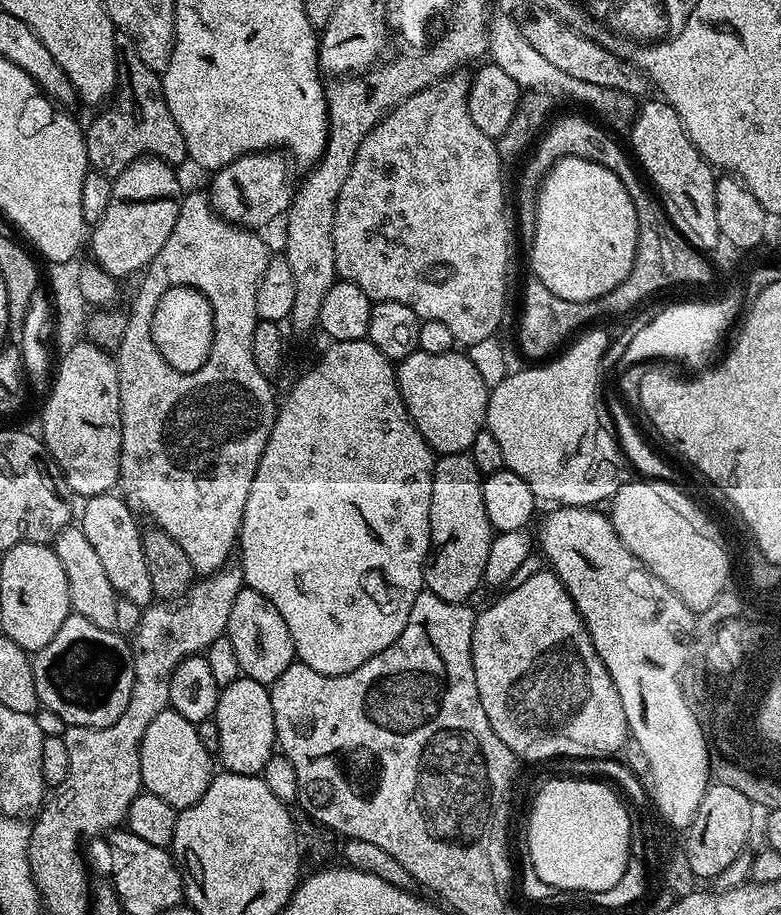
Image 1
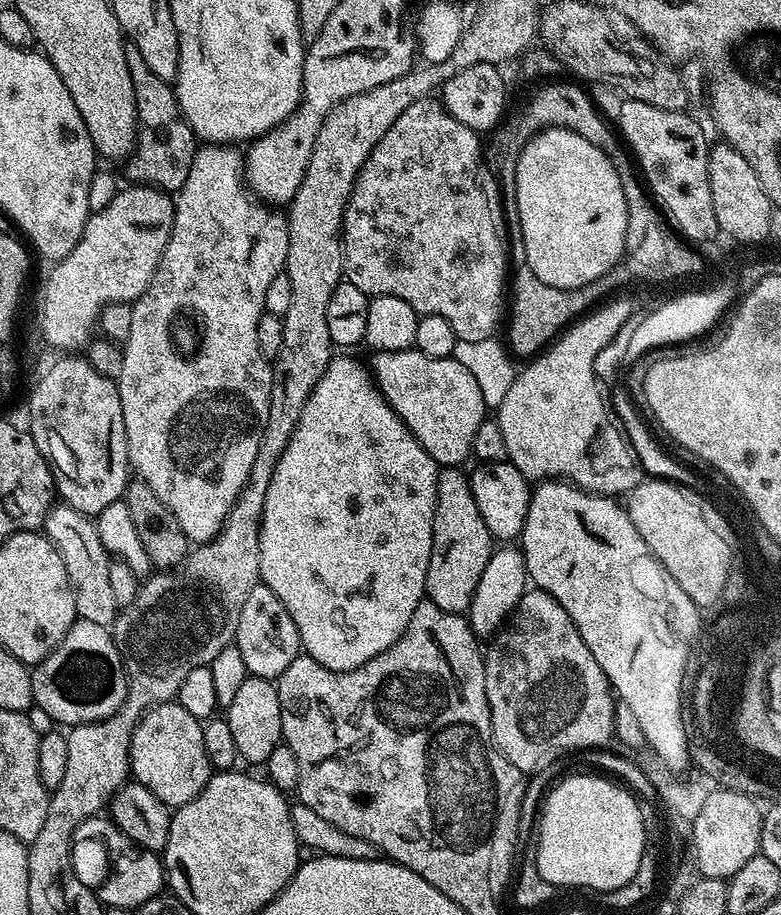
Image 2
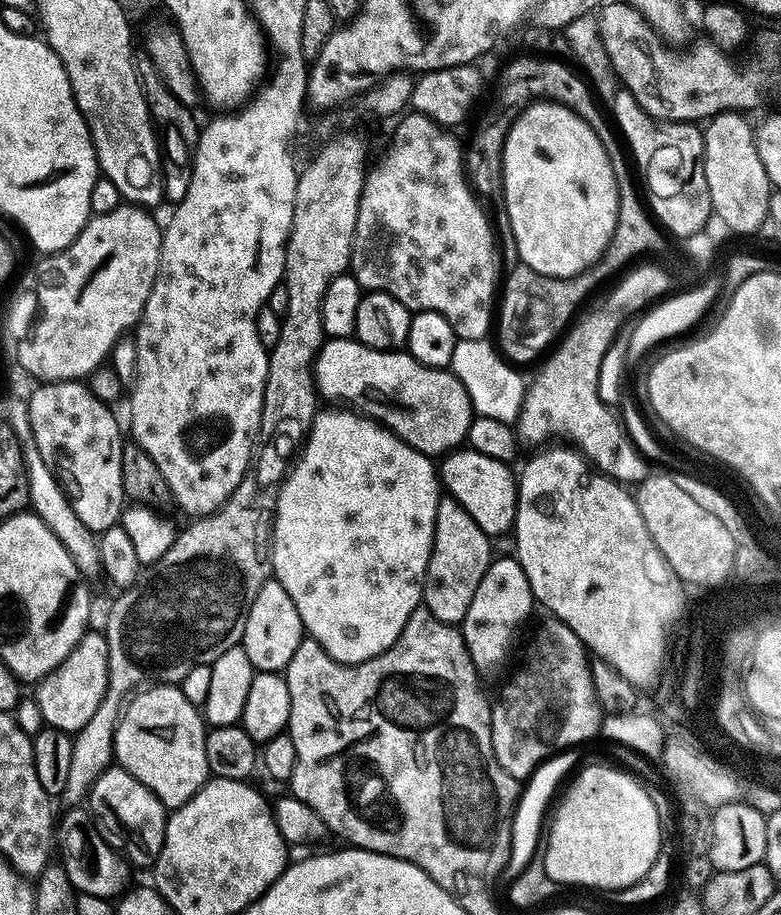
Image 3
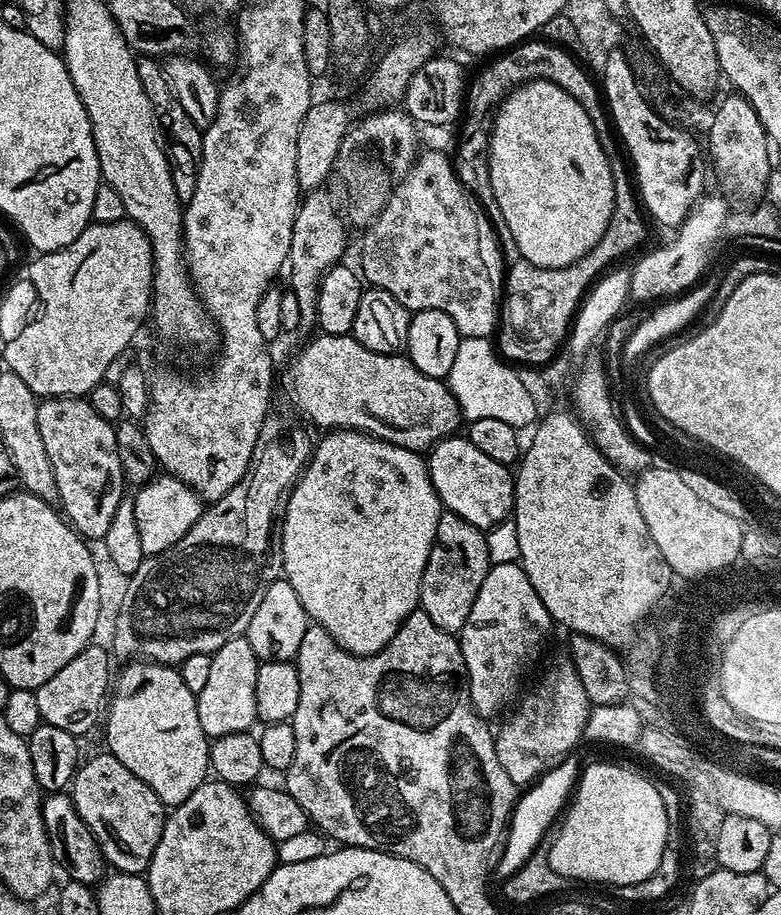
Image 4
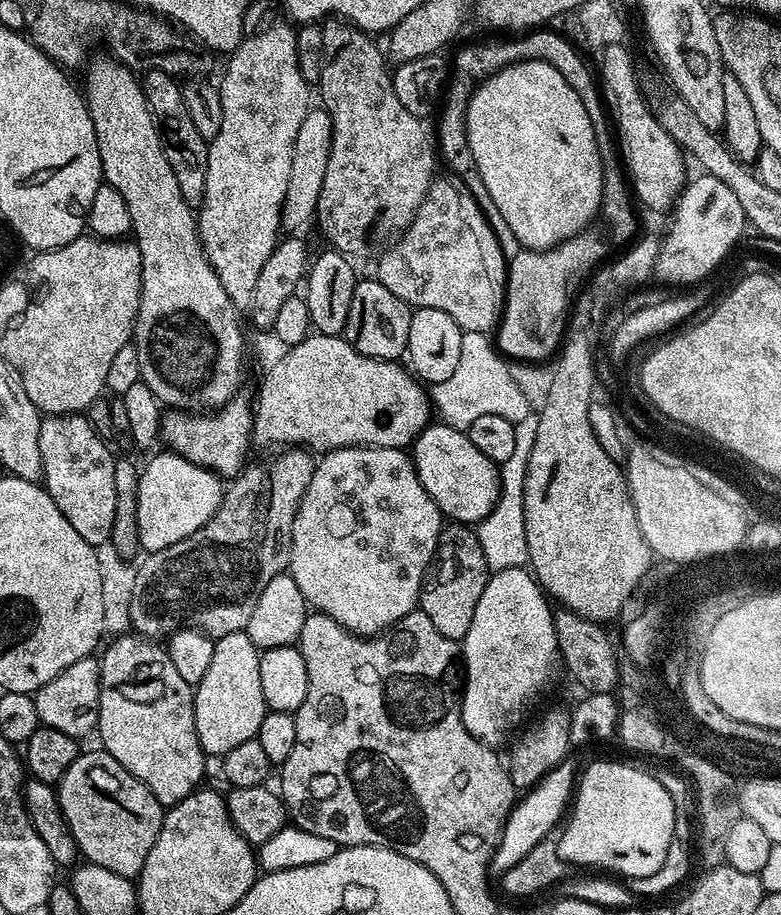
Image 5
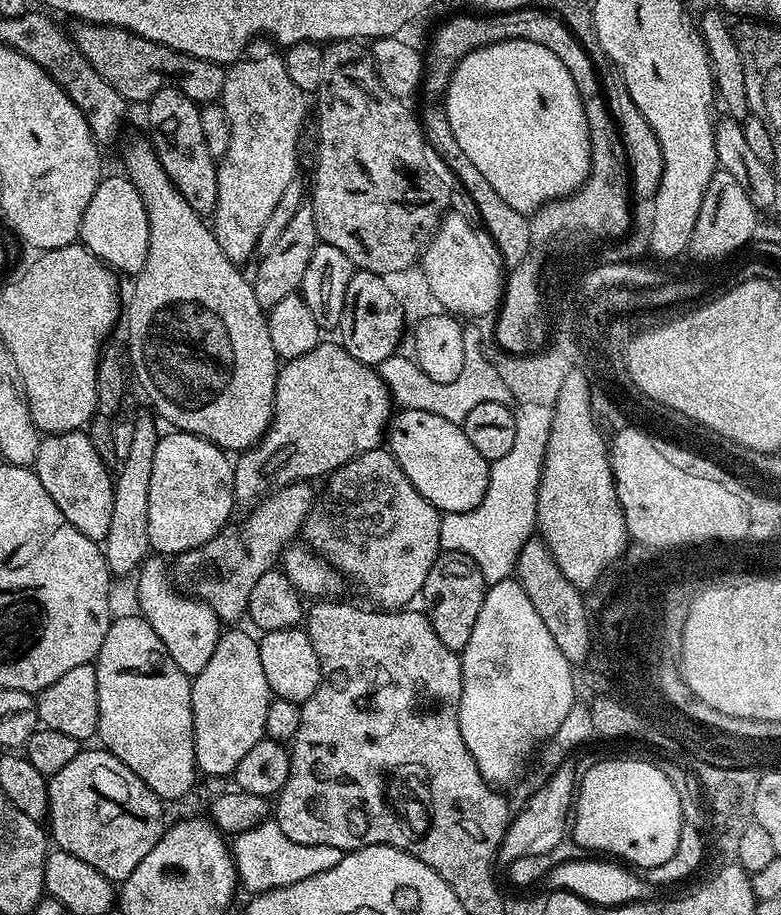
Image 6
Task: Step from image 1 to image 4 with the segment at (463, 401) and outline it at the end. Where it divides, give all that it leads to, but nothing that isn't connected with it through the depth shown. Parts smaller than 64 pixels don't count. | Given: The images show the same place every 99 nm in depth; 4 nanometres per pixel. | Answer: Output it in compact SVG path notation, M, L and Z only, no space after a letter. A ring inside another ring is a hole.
M350 334L317 337L293 358L284 392L298 411L305 412L318 427L324 428L320 430L340 425L368 432L376 420L381 420L384 424L374 429L376 439L403 448L428 450L459 429L456 427L462 424L460 407L447 383L422 374L407 355L371 352Z

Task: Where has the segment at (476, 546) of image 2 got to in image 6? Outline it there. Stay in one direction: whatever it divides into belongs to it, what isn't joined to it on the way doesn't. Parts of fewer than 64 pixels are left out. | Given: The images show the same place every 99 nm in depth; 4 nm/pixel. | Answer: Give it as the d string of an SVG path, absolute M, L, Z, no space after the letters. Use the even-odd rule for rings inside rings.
M441 551L434 566L430 566L430 574L426 574L422 608L434 626L434 634L442 638L442 646L463 653L466 642L470 642L470 630L474 630L478 610L482 610L485 591L482 570L470 557L461 552Z

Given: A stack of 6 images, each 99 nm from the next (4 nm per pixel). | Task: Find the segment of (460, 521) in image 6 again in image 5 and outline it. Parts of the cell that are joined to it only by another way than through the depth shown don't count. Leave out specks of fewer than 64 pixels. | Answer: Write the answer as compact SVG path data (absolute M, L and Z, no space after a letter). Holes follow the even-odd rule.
M529 414L526 418L515 421L514 454L500 468L500 497L490 510L485 520L481 520L475 529L482 554L492 572L501 572L507 568L522 568L528 564L528 547L526 546L526 526L524 525L524 479L528 469L530 450L538 430L536 416Z

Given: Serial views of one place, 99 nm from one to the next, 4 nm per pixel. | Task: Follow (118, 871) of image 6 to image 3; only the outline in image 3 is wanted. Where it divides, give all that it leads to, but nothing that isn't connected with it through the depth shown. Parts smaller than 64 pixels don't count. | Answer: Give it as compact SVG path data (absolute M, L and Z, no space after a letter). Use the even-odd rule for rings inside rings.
M113 766L96 780L90 793L91 800L93 810L102 819L117 824L124 831L124 840L128 843L126 856L133 865L144 864L147 860L148 863L155 861L162 850L169 813L149 788L142 786L142 782L138 782L138 778L134 778L126 769Z

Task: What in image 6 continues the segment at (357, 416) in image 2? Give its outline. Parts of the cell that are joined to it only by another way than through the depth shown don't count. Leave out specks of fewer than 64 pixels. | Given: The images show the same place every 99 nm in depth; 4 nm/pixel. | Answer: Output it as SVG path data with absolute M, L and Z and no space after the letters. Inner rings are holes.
M384 446L355 456L353 460L331 472L326 483L328 485L325 486L324 493L321 496L319 493L312 511L304 520L302 536L307 547L316 555L324 557L345 577L353 576L354 579L360 580L365 594L373 600L373 605L384 610L400 610L411 605L408 603L423 593L426 574L430 574L430 566L434 566L437 556L442 551L440 509L434 507L426 498L422 498L418 490L414 490L402 466L398 466L392 453Z

